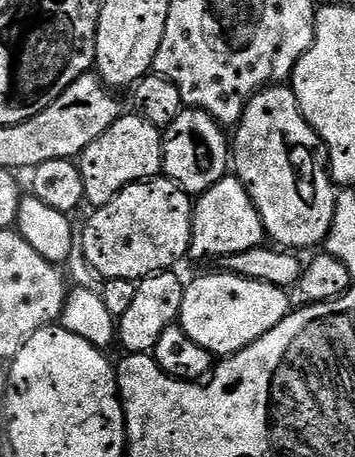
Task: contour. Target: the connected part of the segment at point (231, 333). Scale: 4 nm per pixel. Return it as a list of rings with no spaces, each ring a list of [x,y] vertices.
[[[216,271],[210,276],[201,276],[198,280],[188,281],[185,284],[179,323],[192,340],[199,342],[199,346],[203,346],[203,350],[212,352],[214,357],[224,358],[234,356],[239,350],[251,346],[251,342],[263,338],[267,330],[279,326],[279,322],[283,322],[283,318],[291,311],[291,296],[284,288],[276,288],[251,278],[243,278],[233,272]]]

